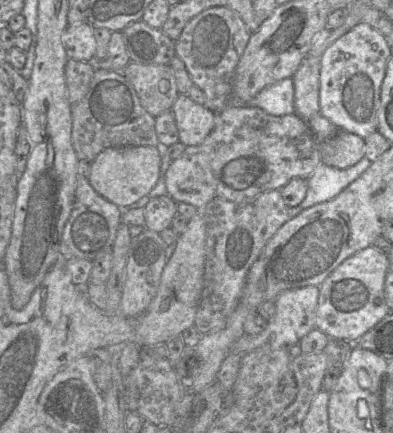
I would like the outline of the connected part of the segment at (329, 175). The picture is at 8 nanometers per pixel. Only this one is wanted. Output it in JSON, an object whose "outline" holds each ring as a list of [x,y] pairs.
{"outline":[[[365,156],[358,163],[346,169],[321,163],[307,179],[308,189],[304,200],[295,207],[289,207],[289,219],[311,206],[335,198],[370,165],[371,161]]]}

